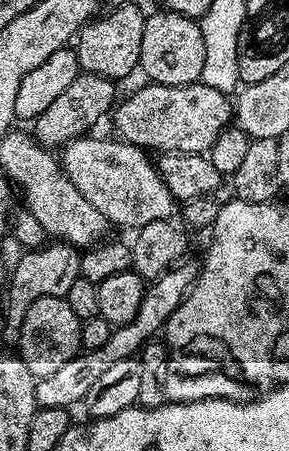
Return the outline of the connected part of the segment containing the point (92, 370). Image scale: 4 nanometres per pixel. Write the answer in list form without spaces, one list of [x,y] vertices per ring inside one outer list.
[[[191,259],[170,268],[163,275],[157,277],[145,288],[142,307],[138,307],[138,315],[128,325],[113,328],[110,339],[102,347],[81,351],[76,354],[70,363],[66,363],[60,370],[54,371],[54,375],[46,375],[39,378],[36,383],[36,404],[39,408],[58,407],[68,409],[72,405],[79,406],[84,400],[86,391],[94,387],[94,382],[102,376],[114,363],[119,363],[127,357],[136,357],[143,349],[147,341],[153,340],[163,330],[164,324],[170,319],[170,315],[184,302],[184,297],[194,282],[198,272],[197,262]]]

